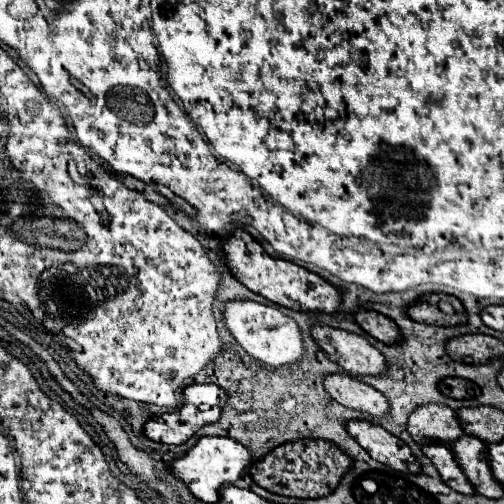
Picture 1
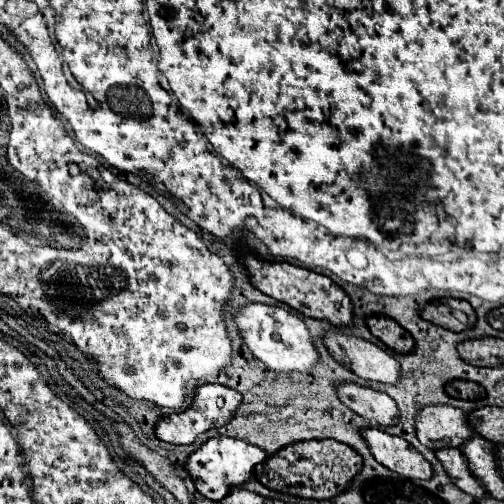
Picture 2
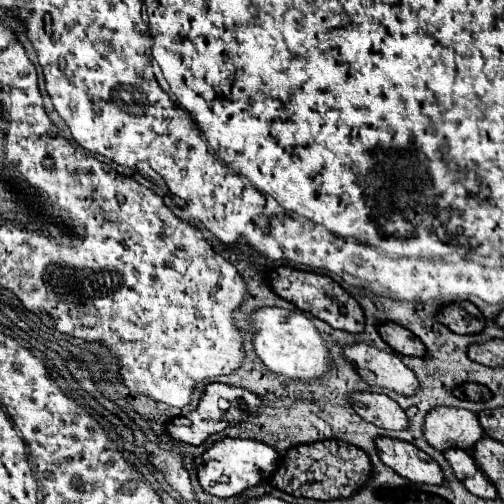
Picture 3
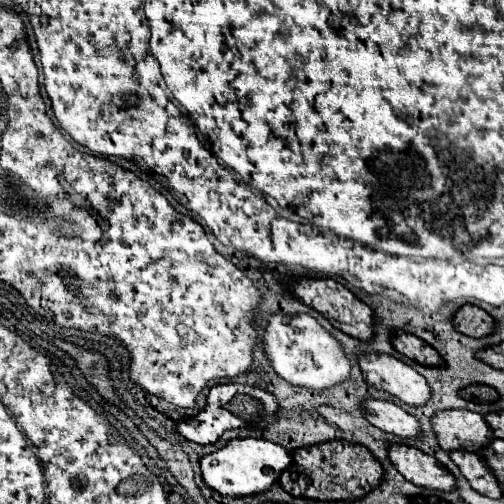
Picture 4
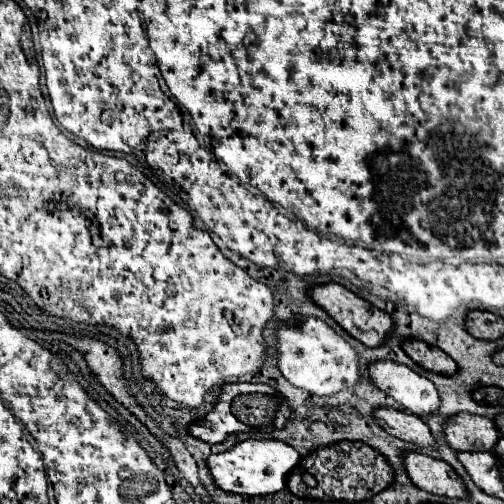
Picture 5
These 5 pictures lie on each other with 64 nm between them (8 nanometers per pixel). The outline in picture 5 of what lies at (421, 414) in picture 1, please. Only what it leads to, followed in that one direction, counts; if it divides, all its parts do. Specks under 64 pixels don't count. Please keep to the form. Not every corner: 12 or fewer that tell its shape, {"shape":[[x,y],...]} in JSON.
{"shape":[[460,412],[444,424],[452,450],[488,452],[500,438],[490,418]]}

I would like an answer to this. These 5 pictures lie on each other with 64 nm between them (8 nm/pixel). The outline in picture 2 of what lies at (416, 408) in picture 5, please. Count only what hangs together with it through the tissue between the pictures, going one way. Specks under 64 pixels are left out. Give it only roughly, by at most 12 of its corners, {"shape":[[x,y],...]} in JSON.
{"shape":[[326,332],[336,362],[360,378],[400,380],[398,360],[364,338]]}

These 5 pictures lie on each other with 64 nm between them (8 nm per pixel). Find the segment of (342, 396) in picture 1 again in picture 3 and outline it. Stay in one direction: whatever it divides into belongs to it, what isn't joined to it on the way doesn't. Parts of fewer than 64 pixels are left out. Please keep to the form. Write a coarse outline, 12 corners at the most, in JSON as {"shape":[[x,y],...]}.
{"shape":[[354,392],[350,406],[384,430],[408,428],[404,410],[386,394]]}

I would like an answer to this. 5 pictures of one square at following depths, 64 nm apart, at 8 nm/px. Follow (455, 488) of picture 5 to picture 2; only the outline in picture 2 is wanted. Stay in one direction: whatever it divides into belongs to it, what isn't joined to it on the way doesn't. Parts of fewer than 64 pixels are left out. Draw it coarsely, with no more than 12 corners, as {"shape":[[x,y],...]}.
{"shape":[[364,428],[372,456],[408,478],[432,476],[430,464],[404,438]]}

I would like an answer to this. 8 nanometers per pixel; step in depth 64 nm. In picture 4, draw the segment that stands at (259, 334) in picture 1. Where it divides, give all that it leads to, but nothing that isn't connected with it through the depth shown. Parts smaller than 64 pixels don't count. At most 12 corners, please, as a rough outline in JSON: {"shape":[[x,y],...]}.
{"shape":[[274,312],[262,350],[280,378],[324,390],[350,376],[310,314]]}

